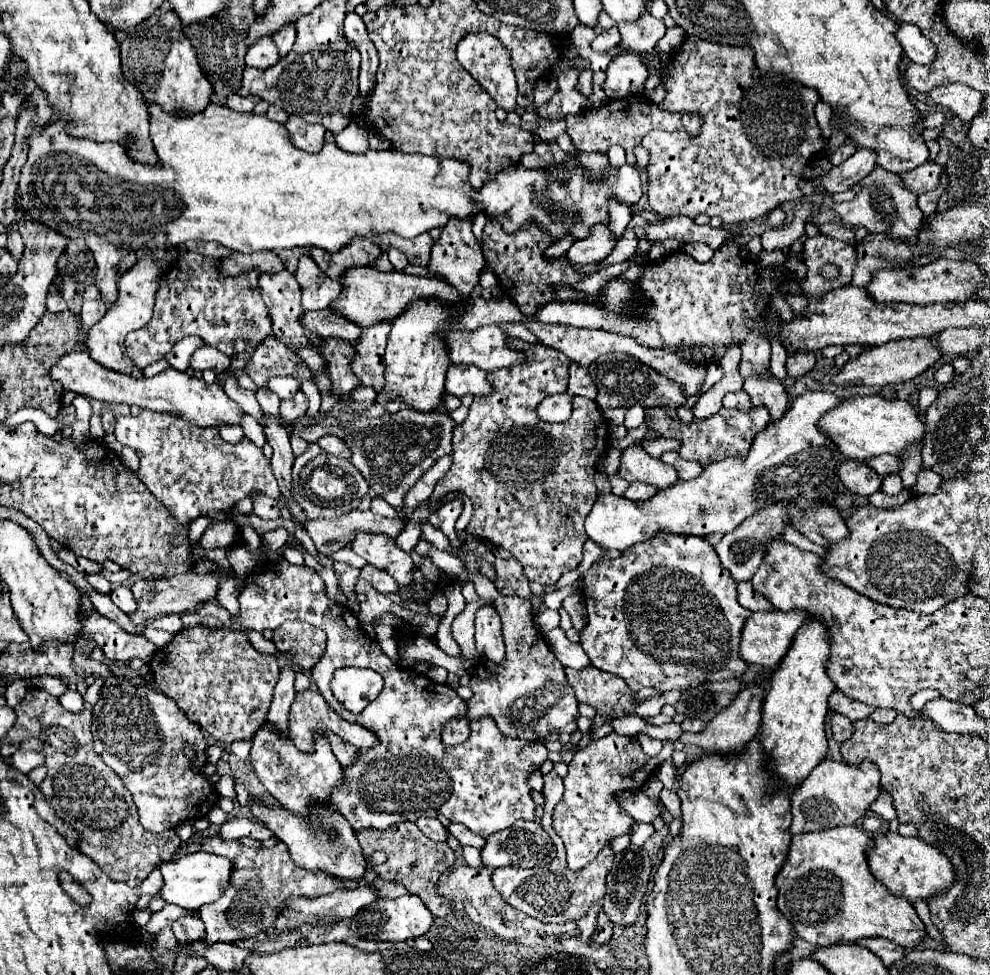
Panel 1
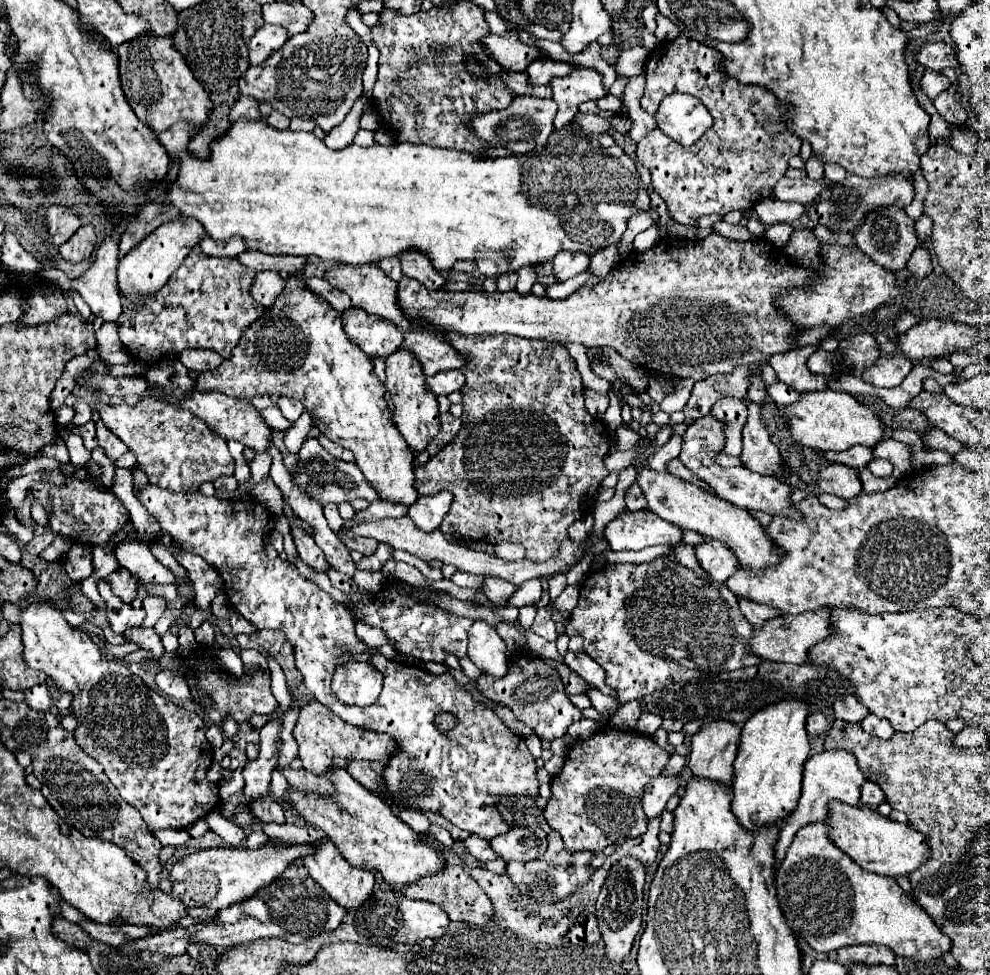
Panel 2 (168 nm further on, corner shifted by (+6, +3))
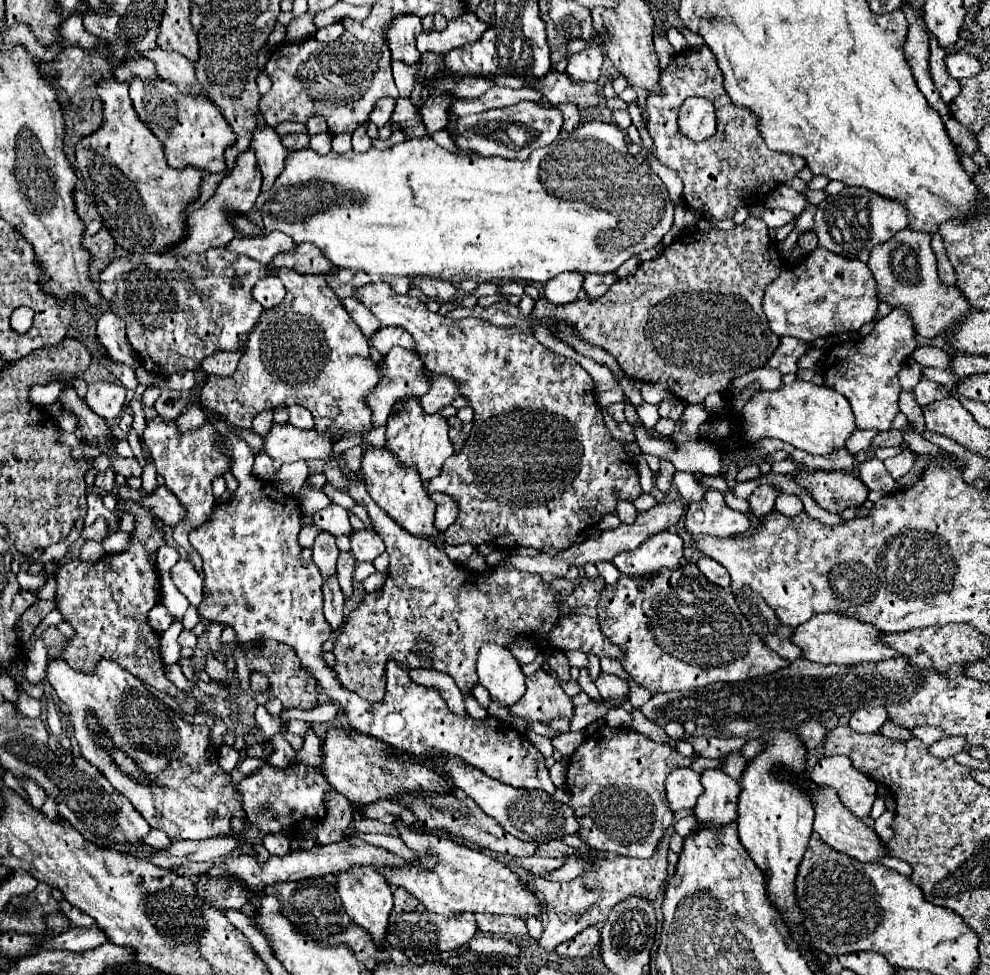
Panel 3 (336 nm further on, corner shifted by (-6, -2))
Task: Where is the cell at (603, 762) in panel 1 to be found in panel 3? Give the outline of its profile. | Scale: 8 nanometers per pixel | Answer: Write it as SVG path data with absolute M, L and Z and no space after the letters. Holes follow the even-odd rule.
M600 725L600 729L590 735L570 757L568 775L566 775L566 789L570 791L570 807L574 809L578 823L580 823L580 837L596 851L628 855L628 857L642 857L648 859L660 839L664 837L666 829L674 821L674 811L668 809L664 781L666 777L680 767L690 767L692 757L682 757L674 747L656 743L650 737L628 729L628 727L608 727Z

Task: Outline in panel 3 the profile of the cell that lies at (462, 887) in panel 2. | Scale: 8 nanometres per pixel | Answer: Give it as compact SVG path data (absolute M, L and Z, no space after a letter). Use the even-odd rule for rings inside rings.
M476 915L478 929L482 933L494 933L494 935L518 935L524 937L528 933L526 923L518 917L510 915Z

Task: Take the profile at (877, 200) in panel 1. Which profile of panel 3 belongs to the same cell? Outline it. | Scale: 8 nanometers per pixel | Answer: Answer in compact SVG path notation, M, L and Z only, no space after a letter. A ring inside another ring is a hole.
M902 229L888 243L882 243L872 249L870 259L868 259L868 267L876 279L876 285L878 285L878 299L886 301L892 309L906 311L910 315L910 319L914 321L916 333L924 339L932 339L932 337L938 337L938 335L950 331L970 311L970 303L966 301L966 297L960 293L958 287L940 283L938 273L936 273L936 257L930 247L930 235L926 235L926 233Z

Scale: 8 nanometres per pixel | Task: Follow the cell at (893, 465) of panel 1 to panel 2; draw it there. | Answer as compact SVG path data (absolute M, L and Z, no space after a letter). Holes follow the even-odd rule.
M854 446L854 448L848 448L846 452L826 452L822 456L830 462L840 462L852 468L864 468L870 464L870 460L876 458L874 450L868 446Z

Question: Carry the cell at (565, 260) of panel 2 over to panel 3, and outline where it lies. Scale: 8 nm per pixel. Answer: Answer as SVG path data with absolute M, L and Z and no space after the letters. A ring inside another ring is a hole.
M562 273L546 283L544 299L552 301L554 305L566 305L570 301L576 301L578 291L582 289L582 281L582 273Z

